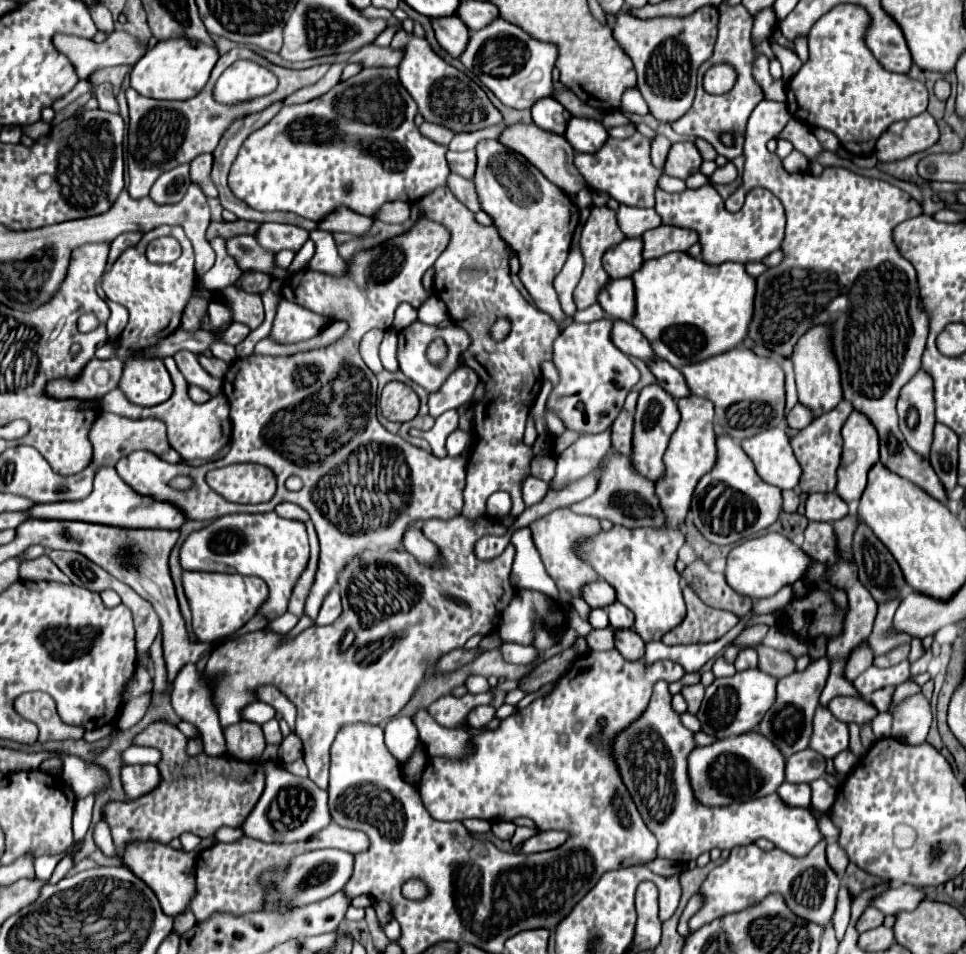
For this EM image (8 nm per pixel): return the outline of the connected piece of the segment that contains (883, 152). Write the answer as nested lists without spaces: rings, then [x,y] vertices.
[[[922,112],[910,120],[902,120],[892,124],[876,144],[876,156],[880,162],[892,162],[900,158],[908,158],[916,152],[924,152],[934,146],[940,138],[936,120]]]

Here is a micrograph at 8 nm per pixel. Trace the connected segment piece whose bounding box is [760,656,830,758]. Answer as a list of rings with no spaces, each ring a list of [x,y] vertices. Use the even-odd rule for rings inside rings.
[[[822,656],[820,660],[810,662],[810,666],[806,670],[780,678],[778,688],[776,688],[776,694],[778,694],[776,702],[768,710],[768,714],[762,718],[760,732],[768,740],[772,740],[786,758],[790,758],[792,754],[796,754],[808,746],[810,734],[812,734],[814,710],[818,706],[818,698],[828,680],[828,674],[830,674],[830,660],[828,660],[828,656]]]

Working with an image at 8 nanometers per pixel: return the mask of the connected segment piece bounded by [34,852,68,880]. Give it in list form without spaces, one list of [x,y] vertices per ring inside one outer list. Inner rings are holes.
[[[68,852],[60,854],[60,856],[38,856],[34,858],[34,870],[36,870],[36,878],[40,880],[48,880],[56,868],[56,864],[66,856]]]

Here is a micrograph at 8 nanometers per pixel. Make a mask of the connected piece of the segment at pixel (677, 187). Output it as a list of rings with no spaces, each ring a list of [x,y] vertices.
[[[662,176],[660,178],[660,188],[664,190],[664,192],[684,192],[686,190],[686,184],[684,184],[684,180],[676,180],[676,178],[672,178],[672,176]]]

